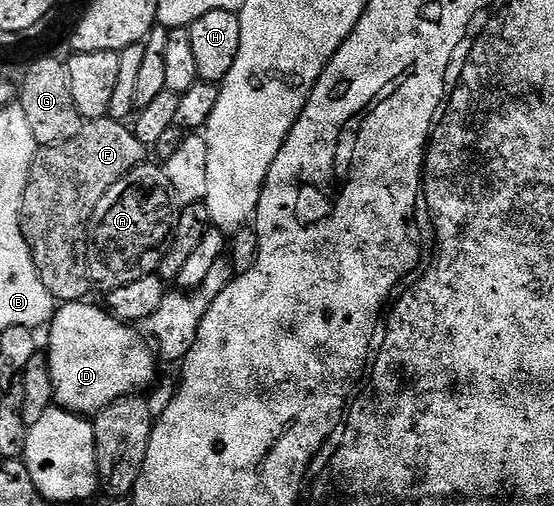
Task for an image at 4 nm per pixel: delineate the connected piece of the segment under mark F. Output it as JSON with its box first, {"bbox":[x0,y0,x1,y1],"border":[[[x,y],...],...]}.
{"bbox":[22,115,147,302],"border":[[[109,115],[95,121],[86,121],[76,139],[39,148],[35,153],[28,175],[28,187],[22,200],[22,234],[30,248],[34,266],[38,268],[38,278],[44,283],[44,287],[48,287],[55,302],[81,301],[91,296],[90,258],[86,255],[90,220],[100,199],[108,195],[108,187],[124,179],[128,171],[143,164],[147,160],[146,153],[147,146],[136,139],[133,128],[129,124],[112,120]]]}

